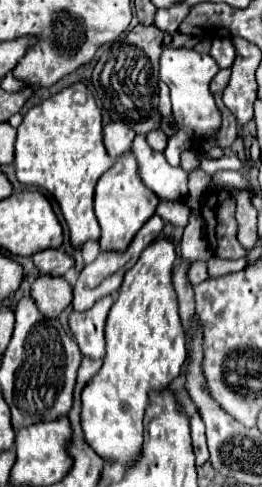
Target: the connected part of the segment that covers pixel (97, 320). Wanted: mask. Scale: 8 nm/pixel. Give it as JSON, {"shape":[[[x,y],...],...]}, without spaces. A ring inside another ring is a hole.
{"shape":[[[105,296],[89,308],[89,312],[73,312],[69,316],[71,332],[81,348],[83,356],[89,358],[103,358],[105,356],[105,338],[103,328],[109,314],[109,308],[113,304],[113,296]]]}

